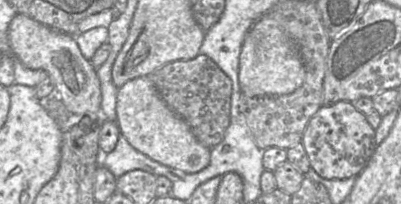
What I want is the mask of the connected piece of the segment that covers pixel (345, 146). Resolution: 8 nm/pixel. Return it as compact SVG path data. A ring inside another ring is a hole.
M350 101L323 105L309 120L301 142L308 155L310 167L326 179L358 177L377 146L375 129Z

